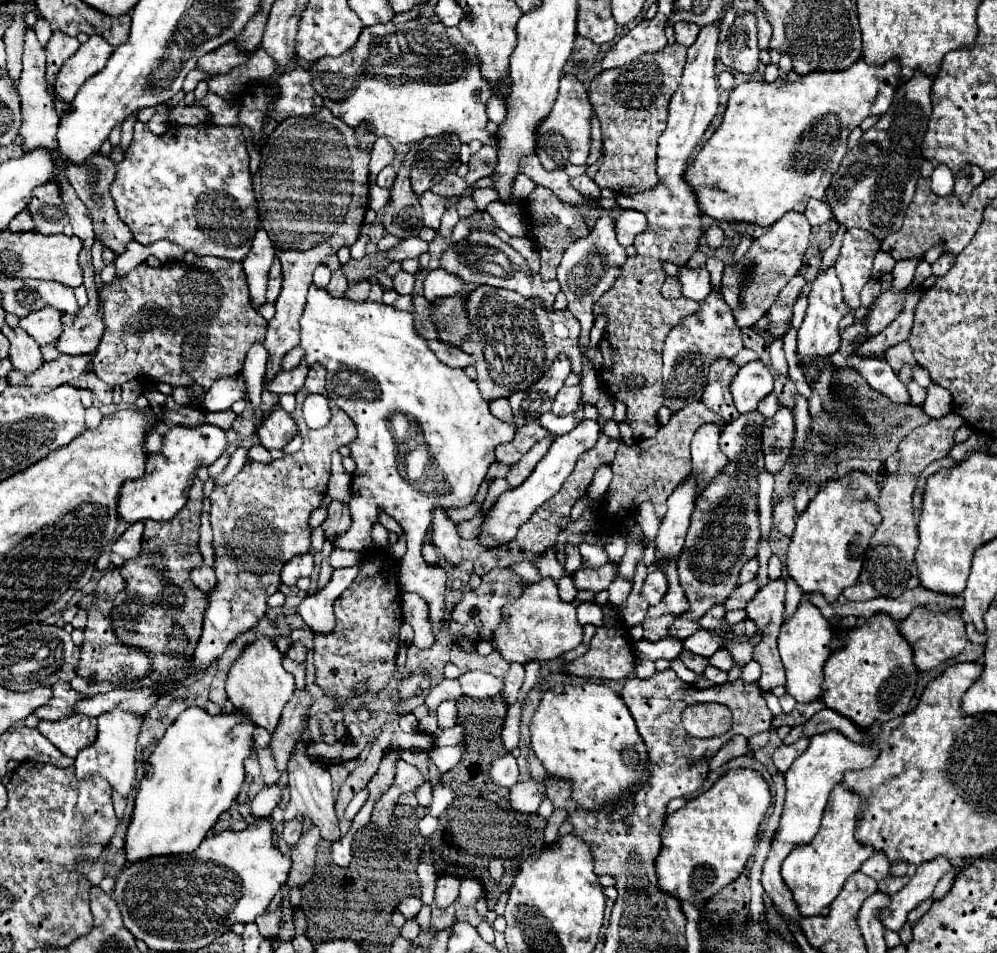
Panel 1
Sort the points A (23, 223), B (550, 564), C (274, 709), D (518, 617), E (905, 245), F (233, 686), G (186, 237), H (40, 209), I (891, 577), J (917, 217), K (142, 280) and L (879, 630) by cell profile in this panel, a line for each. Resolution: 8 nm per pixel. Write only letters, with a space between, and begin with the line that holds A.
A
B
C F
D
E J
G
H
I
K
L

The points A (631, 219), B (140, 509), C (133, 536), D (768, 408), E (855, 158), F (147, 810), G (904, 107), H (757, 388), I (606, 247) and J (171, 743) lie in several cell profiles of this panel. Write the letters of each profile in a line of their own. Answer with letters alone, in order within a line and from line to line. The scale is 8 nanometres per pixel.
A
B
C
D
E G
F J
H
I

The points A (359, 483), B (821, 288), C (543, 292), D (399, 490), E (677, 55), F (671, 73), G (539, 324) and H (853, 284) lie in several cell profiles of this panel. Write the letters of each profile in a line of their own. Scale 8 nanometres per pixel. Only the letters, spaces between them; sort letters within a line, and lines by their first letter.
A D
B
C
E F
G
H

